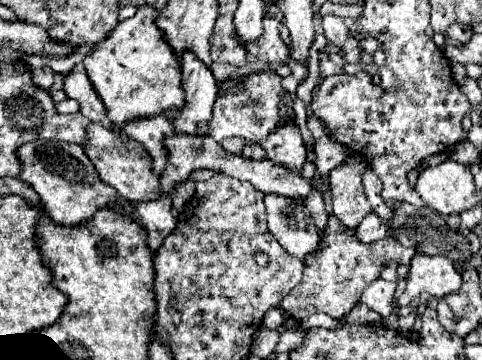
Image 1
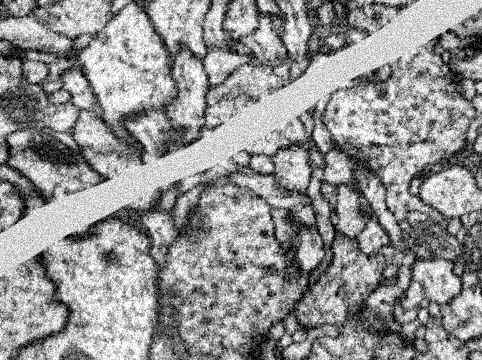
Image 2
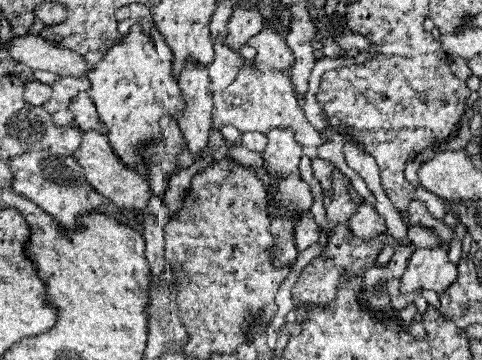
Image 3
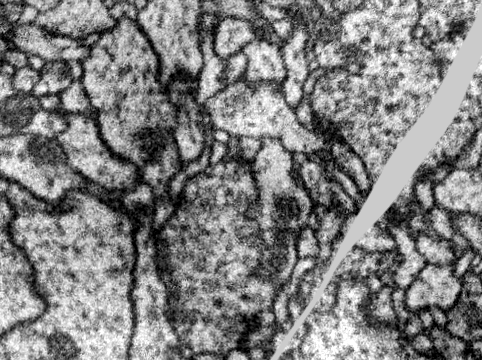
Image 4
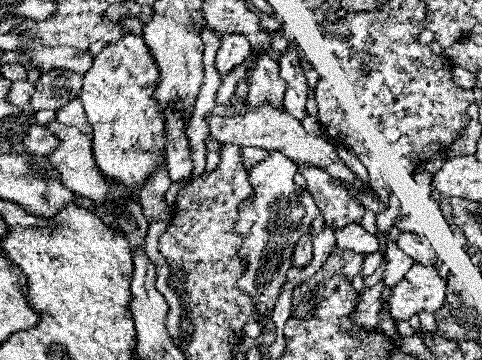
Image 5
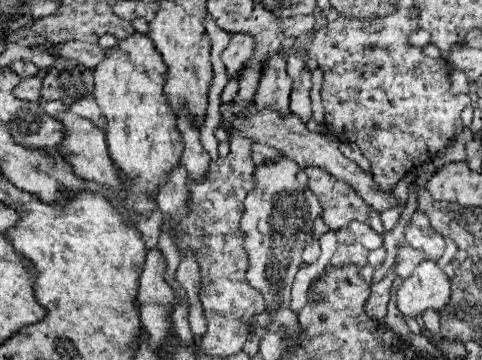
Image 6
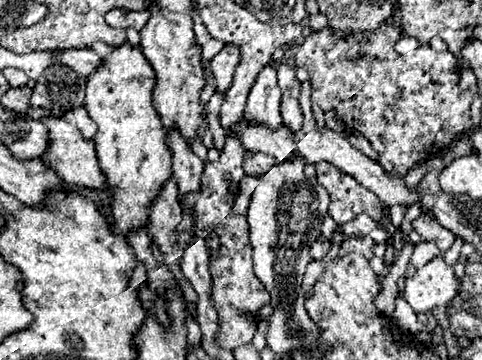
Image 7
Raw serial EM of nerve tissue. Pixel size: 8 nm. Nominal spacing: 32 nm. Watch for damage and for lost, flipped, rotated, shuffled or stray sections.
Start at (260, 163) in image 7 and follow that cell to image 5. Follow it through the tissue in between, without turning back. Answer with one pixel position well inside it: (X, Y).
(253, 157)

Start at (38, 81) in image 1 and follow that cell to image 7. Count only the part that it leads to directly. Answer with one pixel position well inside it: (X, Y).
(16, 100)

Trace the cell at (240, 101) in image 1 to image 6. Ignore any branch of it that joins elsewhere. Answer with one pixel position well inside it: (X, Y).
(289, 135)

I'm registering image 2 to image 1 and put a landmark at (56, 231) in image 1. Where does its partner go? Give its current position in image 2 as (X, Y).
(64, 245)

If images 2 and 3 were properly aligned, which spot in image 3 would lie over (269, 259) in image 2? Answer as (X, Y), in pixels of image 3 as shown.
(262, 238)

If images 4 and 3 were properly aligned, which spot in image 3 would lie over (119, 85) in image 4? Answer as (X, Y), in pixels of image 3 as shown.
(129, 101)

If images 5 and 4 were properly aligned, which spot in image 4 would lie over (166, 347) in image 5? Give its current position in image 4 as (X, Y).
(162, 334)

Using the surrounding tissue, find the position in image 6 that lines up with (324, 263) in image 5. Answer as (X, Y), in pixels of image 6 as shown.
(333, 257)

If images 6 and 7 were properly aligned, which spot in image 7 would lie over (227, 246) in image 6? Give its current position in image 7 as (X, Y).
(236, 239)

